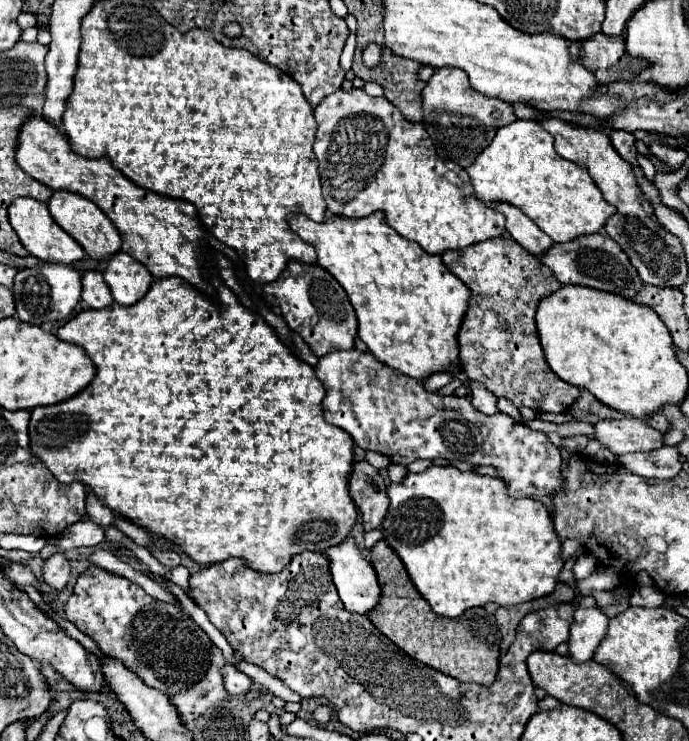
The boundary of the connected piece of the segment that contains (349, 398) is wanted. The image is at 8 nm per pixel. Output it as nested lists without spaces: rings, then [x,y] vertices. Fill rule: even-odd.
[[[331,351],[319,359],[315,365],[315,375],[323,383],[327,395],[323,399],[325,419],[331,425],[345,429],[353,441],[365,451],[377,451],[391,457],[393,463],[407,467],[417,459],[451,459],[469,461],[475,465],[493,465],[501,471],[501,479],[509,487],[509,495],[519,497],[549,497],[565,489],[565,479],[561,475],[559,449],[541,431],[529,429],[517,423],[505,413],[485,415],[477,411],[469,399],[455,395],[441,395],[439,391],[427,391],[425,379],[413,379],[393,371],[393,367],[381,363],[371,351]]]

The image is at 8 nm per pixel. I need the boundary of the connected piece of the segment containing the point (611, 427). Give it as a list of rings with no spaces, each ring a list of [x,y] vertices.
[[[635,417],[605,419],[601,423],[595,423],[595,439],[615,455],[653,451],[663,445],[661,431],[655,431]]]

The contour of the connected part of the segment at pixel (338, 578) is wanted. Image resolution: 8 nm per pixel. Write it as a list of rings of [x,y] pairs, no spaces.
[[[347,537],[341,545],[327,549],[325,555],[329,557],[333,583],[335,583],[337,591],[339,591],[339,597],[341,597],[345,609],[349,613],[367,615],[373,607],[377,607],[377,603],[381,599],[381,587],[379,587],[379,581],[377,581],[377,575],[375,575],[373,565],[363,559],[361,551],[355,547],[355,541],[351,537]]]

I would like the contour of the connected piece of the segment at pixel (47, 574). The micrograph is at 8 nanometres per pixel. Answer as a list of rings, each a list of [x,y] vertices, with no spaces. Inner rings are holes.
[[[55,553],[49,559],[45,559],[43,561],[43,579],[55,591],[61,591],[69,581],[69,561],[61,553]]]

